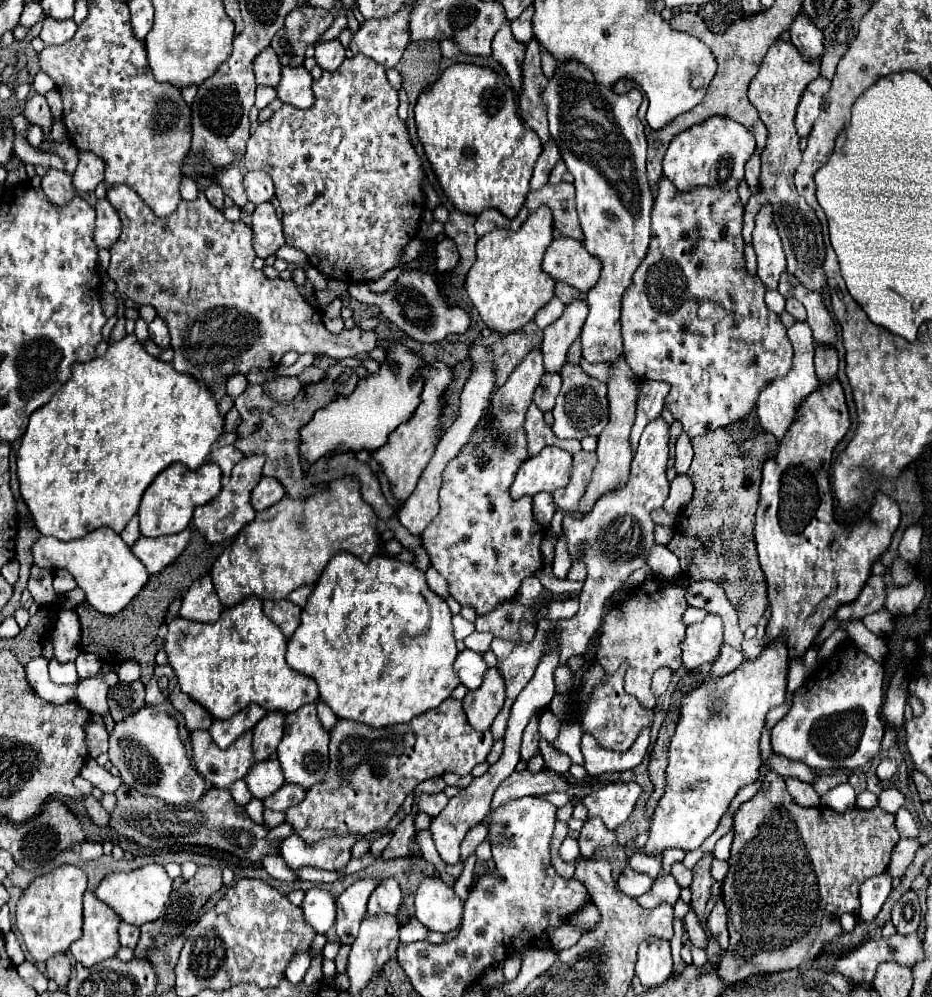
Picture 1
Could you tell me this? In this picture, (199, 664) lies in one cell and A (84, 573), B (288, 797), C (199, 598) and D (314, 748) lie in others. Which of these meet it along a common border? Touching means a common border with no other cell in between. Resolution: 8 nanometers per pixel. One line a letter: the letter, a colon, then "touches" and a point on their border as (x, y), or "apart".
A: apart
B: apart
C: touches (201, 621)
D: touches (300, 706)

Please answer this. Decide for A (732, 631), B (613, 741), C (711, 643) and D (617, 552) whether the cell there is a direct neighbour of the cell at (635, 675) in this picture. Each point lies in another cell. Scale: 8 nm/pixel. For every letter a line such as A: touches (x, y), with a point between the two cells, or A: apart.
A: touches (685, 596)
B: touches (623, 687)
C: touches (680, 646)
D: touches (602, 618)

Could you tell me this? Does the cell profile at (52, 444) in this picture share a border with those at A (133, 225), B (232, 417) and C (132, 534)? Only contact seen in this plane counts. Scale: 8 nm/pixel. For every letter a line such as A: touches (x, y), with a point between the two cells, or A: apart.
A: touches (188, 375)
B: touches (223, 423)
C: touches (127, 524)

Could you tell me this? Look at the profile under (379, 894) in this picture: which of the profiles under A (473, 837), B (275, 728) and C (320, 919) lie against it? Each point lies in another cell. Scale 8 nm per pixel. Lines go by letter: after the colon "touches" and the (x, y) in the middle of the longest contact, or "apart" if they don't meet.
A: apart
B: apart
C: apart

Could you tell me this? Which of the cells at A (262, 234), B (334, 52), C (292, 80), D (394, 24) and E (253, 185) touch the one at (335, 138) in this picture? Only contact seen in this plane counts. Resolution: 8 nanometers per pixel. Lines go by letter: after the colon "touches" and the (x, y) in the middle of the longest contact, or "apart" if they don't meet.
A: touches (282, 231)
B: touches (337, 67)
C: touches (304, 108)
D: touches (373, 59)
E: touches (269, 174)

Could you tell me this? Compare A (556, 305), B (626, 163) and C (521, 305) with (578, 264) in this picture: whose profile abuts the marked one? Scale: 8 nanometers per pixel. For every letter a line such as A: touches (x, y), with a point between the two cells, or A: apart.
A: apart
B: touches (599, 262)
C: touches (542, 260)

